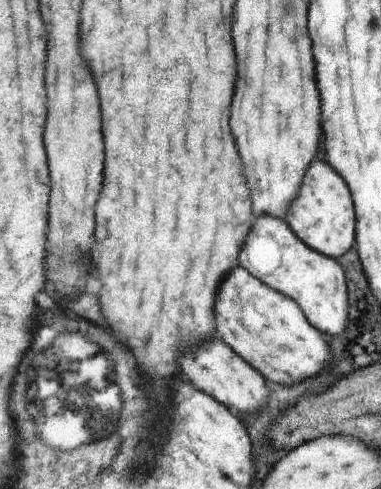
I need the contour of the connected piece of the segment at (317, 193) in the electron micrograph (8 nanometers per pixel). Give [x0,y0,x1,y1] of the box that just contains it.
[283,159,357,258]

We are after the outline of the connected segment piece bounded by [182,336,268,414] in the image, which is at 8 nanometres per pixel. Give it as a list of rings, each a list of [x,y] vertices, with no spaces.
[[[219,336],[205,342],[204,346],[198,346],[198,350],[186,350],[186,358],[182,358],[182,372],[194,387],[214,397],[230,410],[235,410],[236,414],[252,414],[266,404],[266,380]]]

